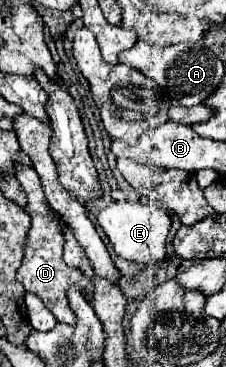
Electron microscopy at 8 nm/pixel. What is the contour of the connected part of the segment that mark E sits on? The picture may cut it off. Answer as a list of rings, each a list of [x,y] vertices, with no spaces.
[[[111,201],[107,207],[97,211],[97,221],[119,257],[137,263],[153,263],[165,257],[165,239],[171,227],[171,219],[159,205],[143,205],[139,201]]]

